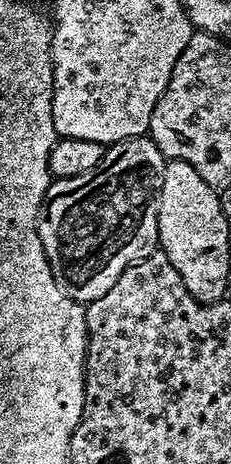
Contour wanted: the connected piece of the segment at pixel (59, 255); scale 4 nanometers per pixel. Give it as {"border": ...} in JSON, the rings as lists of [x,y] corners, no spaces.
{"border":[[[112,144],[103,152],[99,163],[84,174],[55,178],[43,197],[43,207],[39,210],[39,223],[35,225],[37,236],[43,245],[53,280],[75,302],[88,303],[105,296],[117,276],[125,272],[134,262],[149,256],[153,243],[158,239],[157,216],[152,212],[153,203],[159,192],[159,180],[163,177],[165,157],[154,145],[147,146],[147,154],[139,158],[136,166],[131,166],[127,159],[126,149]]]}

